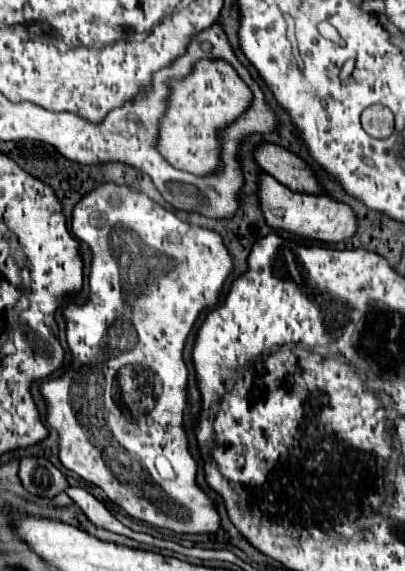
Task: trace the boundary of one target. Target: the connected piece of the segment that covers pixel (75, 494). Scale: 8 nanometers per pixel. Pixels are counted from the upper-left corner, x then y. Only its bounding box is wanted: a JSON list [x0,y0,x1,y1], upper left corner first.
[67,488,187,554]

